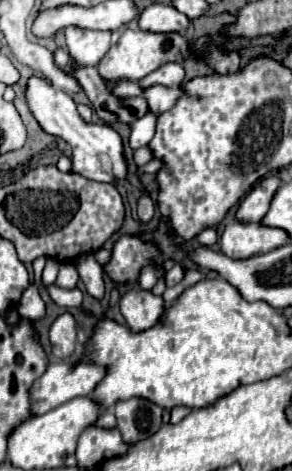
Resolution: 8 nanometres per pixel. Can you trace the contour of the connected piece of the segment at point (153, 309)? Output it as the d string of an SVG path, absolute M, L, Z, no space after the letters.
M131 287L121 297L121 313L131 331L145 331L157 323L165 313L165 303L161 297L145 291L141 287Z

